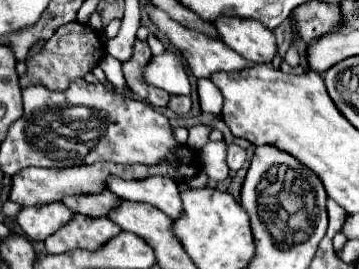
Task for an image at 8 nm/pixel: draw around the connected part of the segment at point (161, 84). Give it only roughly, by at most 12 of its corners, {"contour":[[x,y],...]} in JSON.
{"contour":[[165,50],[151,56],[143,80],[171,96],[191,94],[185,66]]}

